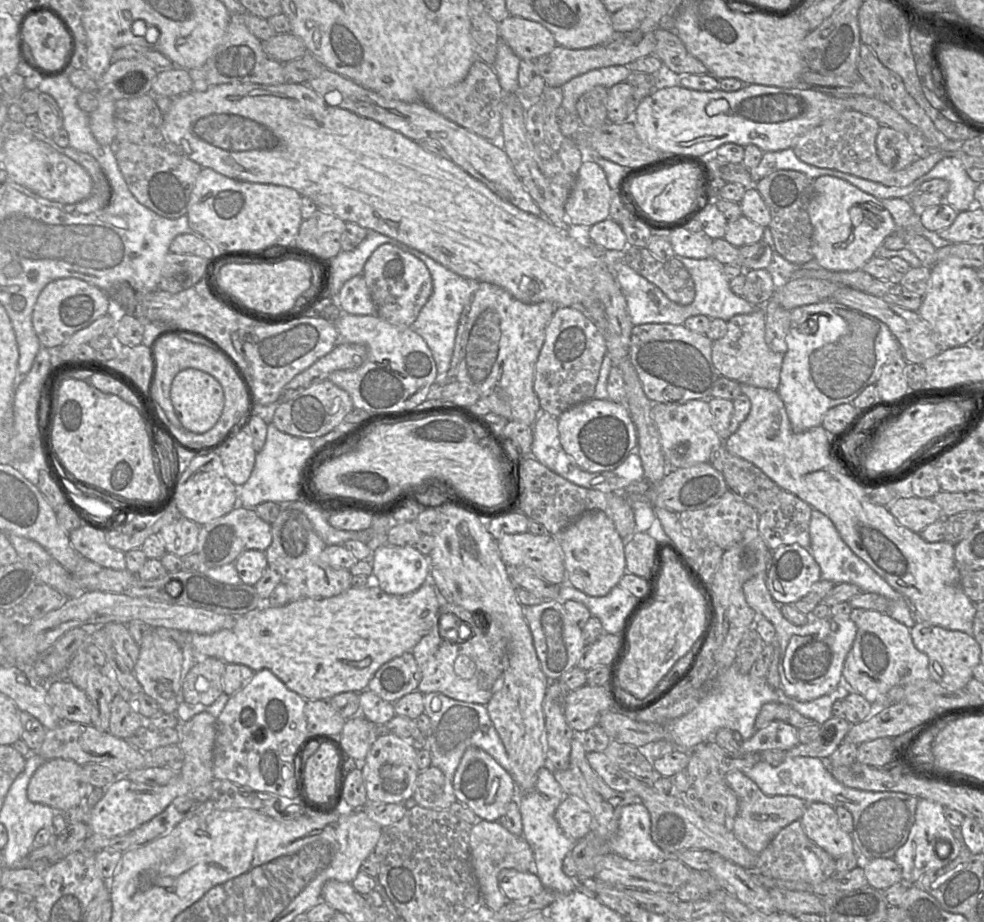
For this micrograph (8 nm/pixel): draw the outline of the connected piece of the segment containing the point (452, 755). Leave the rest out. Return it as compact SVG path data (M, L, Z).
M440 692L425 694L423 704L424 713L432 725L432 732L426 738L431 765L440 769L448 779L452 781L460 760L469 747L484 750L511 774L511 761L485 705L455 700Z

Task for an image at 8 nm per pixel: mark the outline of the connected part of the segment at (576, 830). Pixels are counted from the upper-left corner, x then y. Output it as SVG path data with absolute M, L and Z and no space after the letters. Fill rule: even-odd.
M566 796L555 811L555 819L570 838L578 841L588 834L592 814L588 805L577 796Z

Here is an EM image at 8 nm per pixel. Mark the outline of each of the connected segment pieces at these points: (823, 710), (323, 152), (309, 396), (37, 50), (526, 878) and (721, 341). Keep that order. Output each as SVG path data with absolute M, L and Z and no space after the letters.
M838 686L833 692L809 702L800 702L795 699L791 701L784 695L780 695L778 703L789 705L804 717L810 718L817 724L822 725L833 717L833 703L838 700L843 700L848 695L849 693L845 688Z
M254 83L221 84L205 91L191 91L172 99L169 110L164 114L162 133L166 143L177 145L192 161L202 168L211 168L228 178L260 184L285 186L296 190L302 197L314 201L318 210L330 213L344 222L359 226L396 239L411 248L429 256L452 272L477 282L497 285L513 298L534 304L549 301L555 306L576 306L584 299L593 296L595 285L596 256L591 244L577 241L566 229L559 228L544 216L536 216L520 210L503 200L477 179L470 176L448 157L440 157L424 150L417 141L390 129L381 123L359 116L349 110L328 105L312 88L304 83L284 83L280 85L261 85Z
M326 379L306 388L292 399L280 403L275 410L271 423L279 431L291 436L315 439L336 428L353 408L350 395Z
M50 13L31 16L24 24L24 39L38 65L49 72L65 67L69 37Z
M507 868L499 872L498 884L509 901L537 895L544 889L535 872L520 872Z
M763 308L750 314L733 316L727 321L727 332L712 343L711 359L720 376L747 384L777 391L784 354L772 351L765 341L765 315Z

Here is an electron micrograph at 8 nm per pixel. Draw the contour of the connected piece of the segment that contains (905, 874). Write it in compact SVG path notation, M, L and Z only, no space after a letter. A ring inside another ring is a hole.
M919 799L915 822L910 830L906 843L894 855L894 861L901 867L902 881L908 885L917 885L920 878L929 871L936 871L955 860L961 850L960 842L952 834L952 826L946 820L944 807L938 803ZM947 841L951 845L951 853L945 859L940 859L936 853L936 843Z

